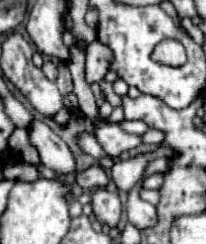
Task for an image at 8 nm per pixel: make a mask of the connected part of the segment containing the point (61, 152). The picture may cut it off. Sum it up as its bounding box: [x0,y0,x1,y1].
[29,119,77,175]

